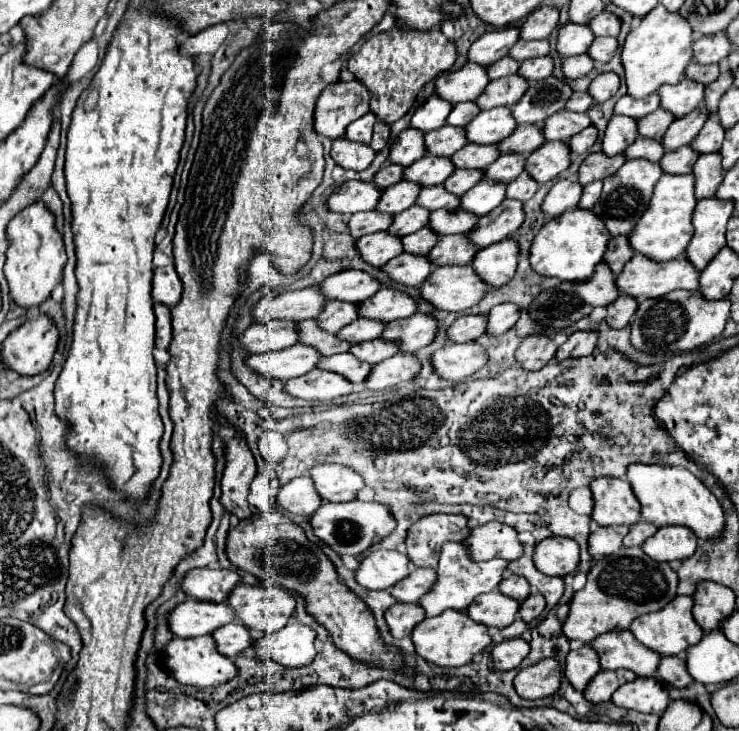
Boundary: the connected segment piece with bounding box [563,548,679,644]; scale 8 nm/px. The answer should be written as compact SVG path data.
M635 548L635 558L627 554L613 554L601 558L587 574L587 584L571 600L571 612L563 624L569 640L591 644L597 636L611 630L629 630L631 622L641 614L655 612L667 606L677 596L677 574L667 562L655 562Z

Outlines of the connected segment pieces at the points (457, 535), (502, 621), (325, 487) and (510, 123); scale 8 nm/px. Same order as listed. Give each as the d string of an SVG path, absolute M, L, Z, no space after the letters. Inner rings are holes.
M429 514L407 532L407 556L419 568L435 568L445 542L463 542L469 536L469 520L463 514Z
M499 590L489 594L479 594L469 604L469 618L485 626L507 628L517 620L517 616L519 616L519 602L515 598L501 594Z
M319 464L311 468L311 478L325 502L349 502L363 488L363 478L341 464Z
M491 108L479 112L479 116L475 116L475 120L465 126L465 134L467 142L489 146L507 138L515 130L515 126L517 122L511 118L509 108Z

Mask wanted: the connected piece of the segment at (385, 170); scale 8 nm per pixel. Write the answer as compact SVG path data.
M387 164L387 166L383 166L383 168L373 176L371 182L379 184L379 188L385 190L387 186L393 186L393 184L401 182L401 174L403 174L403 168L401 168L401 166L397 166L397 164Z

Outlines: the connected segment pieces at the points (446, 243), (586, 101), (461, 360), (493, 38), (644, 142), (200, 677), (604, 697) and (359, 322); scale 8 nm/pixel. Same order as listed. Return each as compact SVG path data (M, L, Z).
M451 234L441 236L439 244L427 254L427 258L433 262L433 266L463 266L469 264L479 248L465 236L465 234Z
M575 92L571 100L567 100L567 110L571 112L587 112L593 106L593 98L587 92Z
M465 342L465 344L447 344L431 356L431 364L435 374L439 374L443 380L459 382L471 374L475 374L481 366L485 366L487 354L485 348L481 348L477 342Z
M505 28L483 34L479 40L471 44L467 58L469 62L491 66L495 60L507 56L507 52L517 40L519 40L519 28Z
M637 138L623 152L625 158L645 158L645 160L651 160L651 162L659 162L663 154L665 154L663 144L659 140L649 140L649 138Z
M211 636L171 640L165 648L165 666L181 684L197 686L197 688L219 686L219 684L225 684L227 680L233 680L239 674L233 660L217 652L217 644Z
M601 670L587 686L587 690L583 692L585 698L591 702L591 704L601 704L601 702L609 702L613 692L635 680L637 676L631 672L631 670Z
M357 318L355 322L347 324L347 328L341 328L337 332L337 336L341 340L347 340L349 344L359 344L359 342L365 342L365 340L375 340L381 336L385 324L383 322L377 322L377 320L363 320L363 318Z

